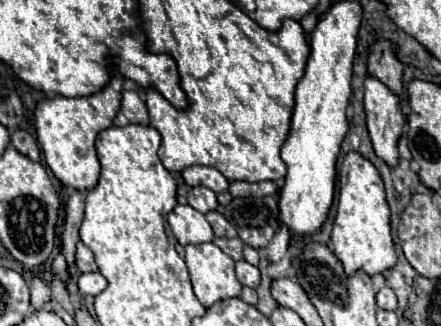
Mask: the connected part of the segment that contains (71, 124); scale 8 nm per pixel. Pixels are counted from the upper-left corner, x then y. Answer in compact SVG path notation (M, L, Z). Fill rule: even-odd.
M113 71L113 79L103 91L89 95L89 97L55 97L45 99L35 109L35 129L37 129L37 141L43 147L45 163L53 171L53 175L65 185L73 187L77 191L91 191L101 173L101 165L95 151L95 139L97 135L113 125L115 113L119 111L121 103L121 85L123 77Z

